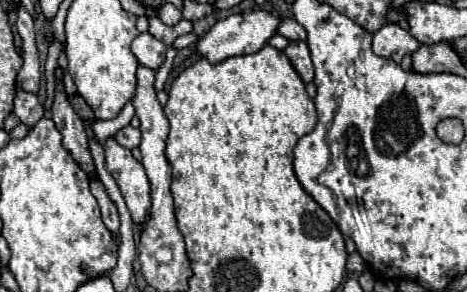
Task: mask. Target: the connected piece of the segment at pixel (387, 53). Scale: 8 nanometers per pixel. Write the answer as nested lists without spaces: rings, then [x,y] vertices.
[[[386,23],[374,33],[372,49],[376,55],[400,63],[402,57],[408,53],[414,53],[418,45],[420,43],[414,37],[410,37],[406,29],[398,27],[396,23]]]

